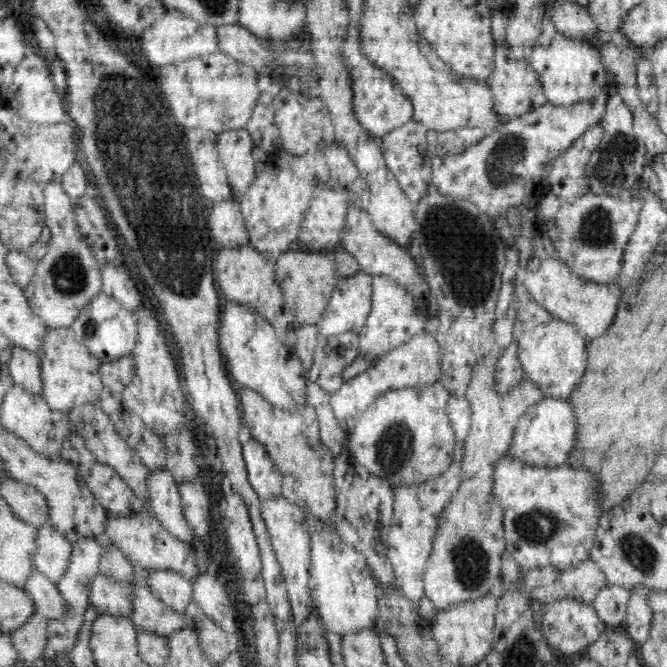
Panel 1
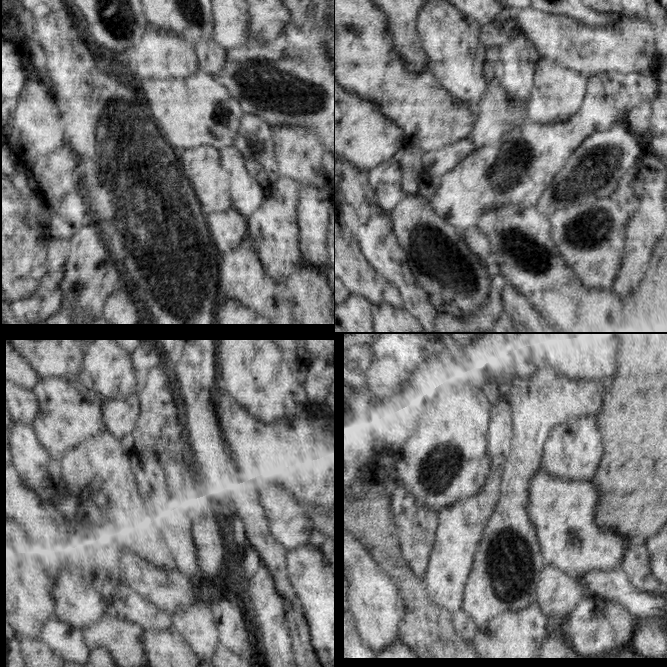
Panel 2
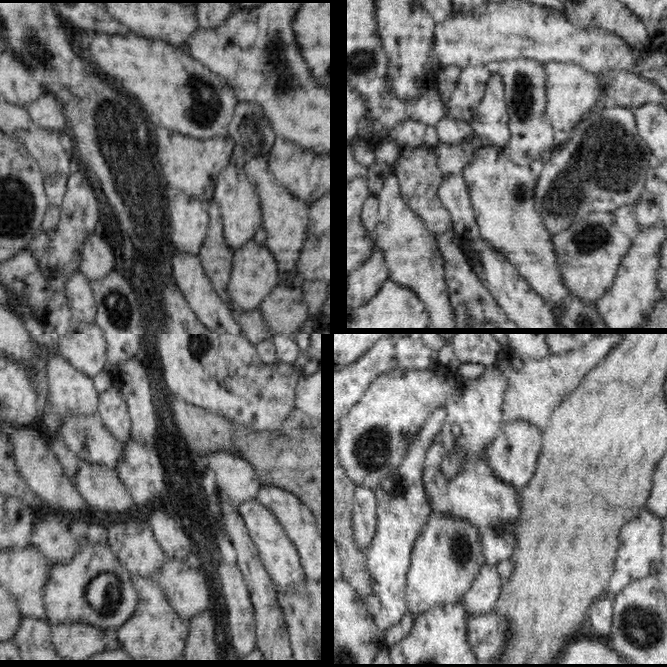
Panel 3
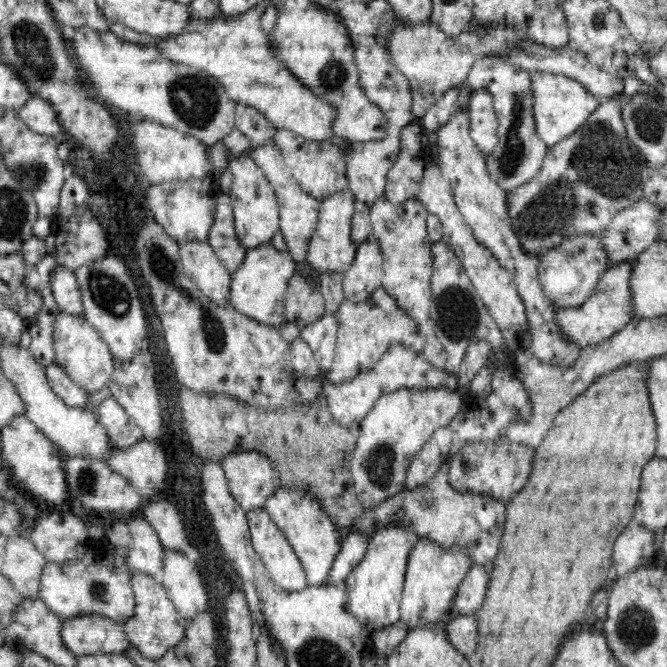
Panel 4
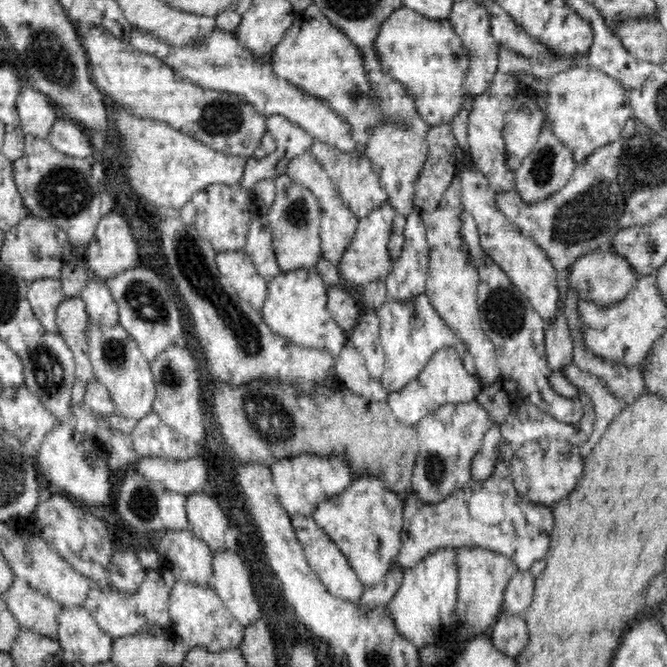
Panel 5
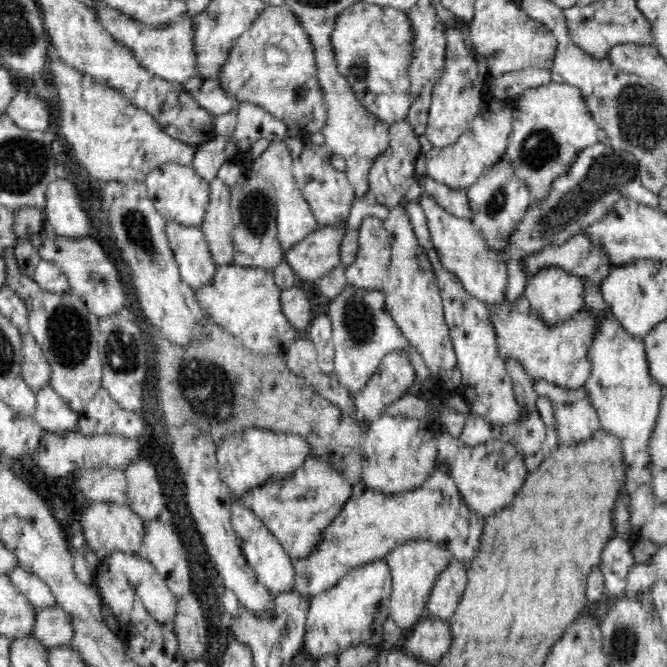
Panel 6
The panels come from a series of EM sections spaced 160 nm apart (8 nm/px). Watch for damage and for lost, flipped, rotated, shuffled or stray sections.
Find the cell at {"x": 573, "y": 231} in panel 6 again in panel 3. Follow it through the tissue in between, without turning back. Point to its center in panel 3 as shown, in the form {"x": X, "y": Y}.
{"x": 606, "y": 167}

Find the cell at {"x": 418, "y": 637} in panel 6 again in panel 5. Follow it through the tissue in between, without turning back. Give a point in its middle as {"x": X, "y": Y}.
{"x": 510, "y": 634}

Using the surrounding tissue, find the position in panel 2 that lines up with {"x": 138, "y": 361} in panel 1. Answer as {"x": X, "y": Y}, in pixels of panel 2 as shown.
{"x": 147, "y": 408}

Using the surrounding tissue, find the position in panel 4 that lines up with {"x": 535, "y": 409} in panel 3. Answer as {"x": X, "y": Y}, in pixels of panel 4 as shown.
{"x": 534, "y": 413}

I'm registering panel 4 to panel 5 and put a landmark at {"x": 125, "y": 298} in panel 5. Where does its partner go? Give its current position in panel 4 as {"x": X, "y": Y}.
{"x": 81, "y": 277}

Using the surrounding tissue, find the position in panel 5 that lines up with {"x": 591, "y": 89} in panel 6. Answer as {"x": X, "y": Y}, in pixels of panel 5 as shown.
{"x": 624, "y": 83}

